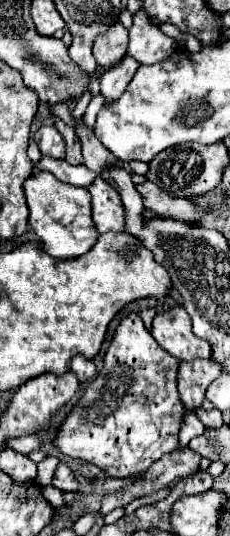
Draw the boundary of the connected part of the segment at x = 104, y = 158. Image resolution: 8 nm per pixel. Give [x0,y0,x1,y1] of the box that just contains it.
[75,126,122,175]

